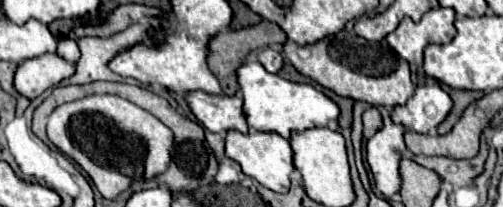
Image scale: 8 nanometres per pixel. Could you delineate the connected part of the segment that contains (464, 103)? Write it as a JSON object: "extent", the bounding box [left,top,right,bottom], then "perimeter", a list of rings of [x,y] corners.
{"extent":[438,87,484,135],"perimeter":[[[444,87],[444,89],[448,91],[448,95],[452,95],[454,107],[452,107],[448,119],[438,127],[438,133],[440,133],[440,135],[446,135],[446,133],[458,123],[458,119],[460,119],[462,113],[464,113],[464,109],[466,109],[470,103],[478,101],[478,99],[484,95],[482,91],[460,91],[460,89],[452,89],[452,87]]]}

